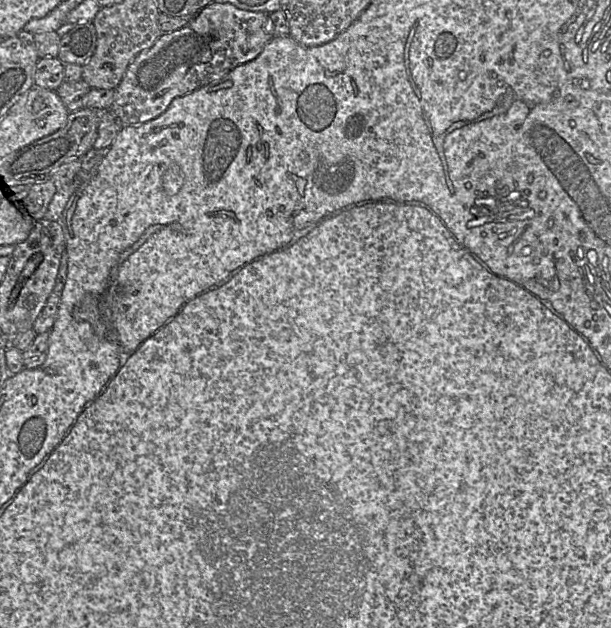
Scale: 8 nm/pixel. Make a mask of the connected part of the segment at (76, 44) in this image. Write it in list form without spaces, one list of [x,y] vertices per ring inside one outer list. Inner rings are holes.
[[[92,21],[77,23],[67,34],[60,38],[57,57],[63,64],[83,66],[93,55],[96,41],[96,29]]]

